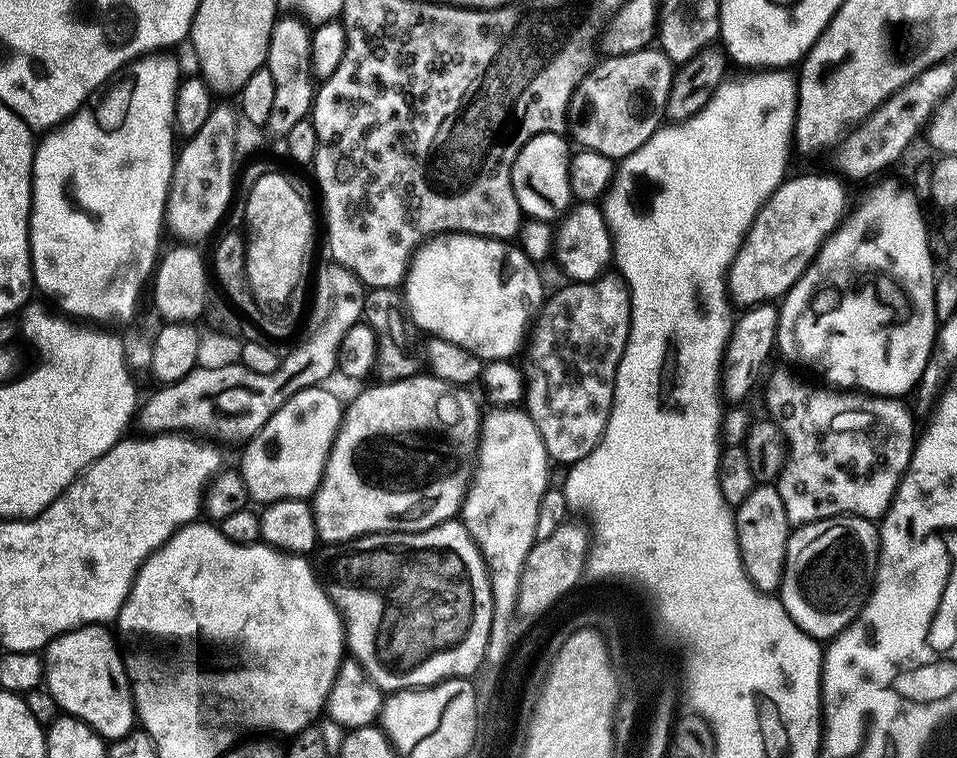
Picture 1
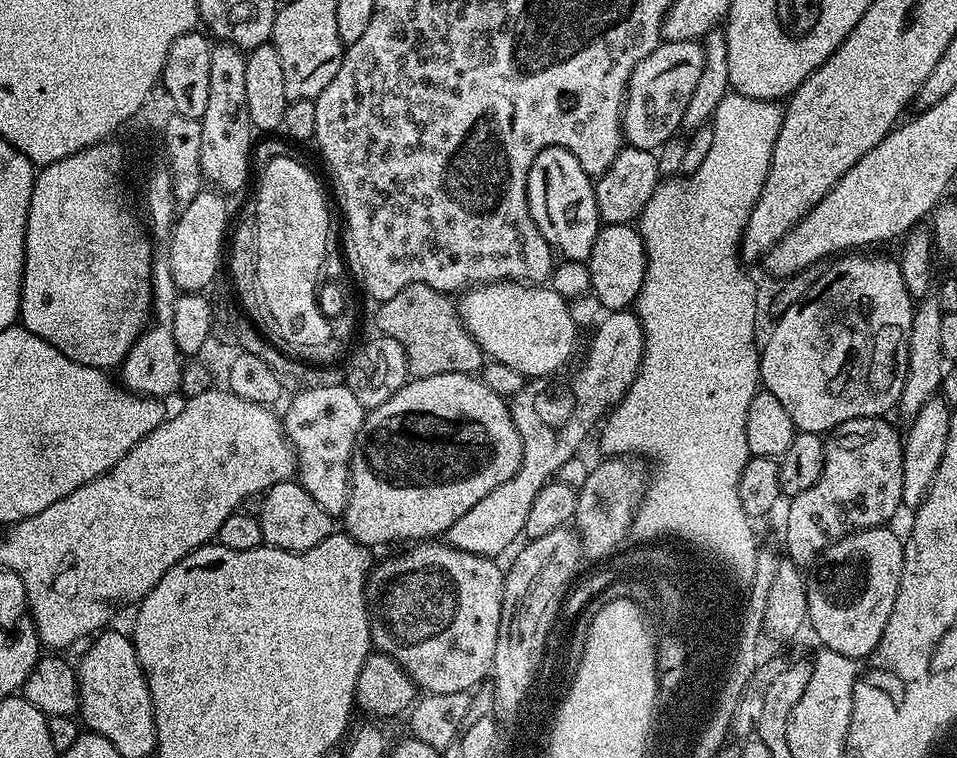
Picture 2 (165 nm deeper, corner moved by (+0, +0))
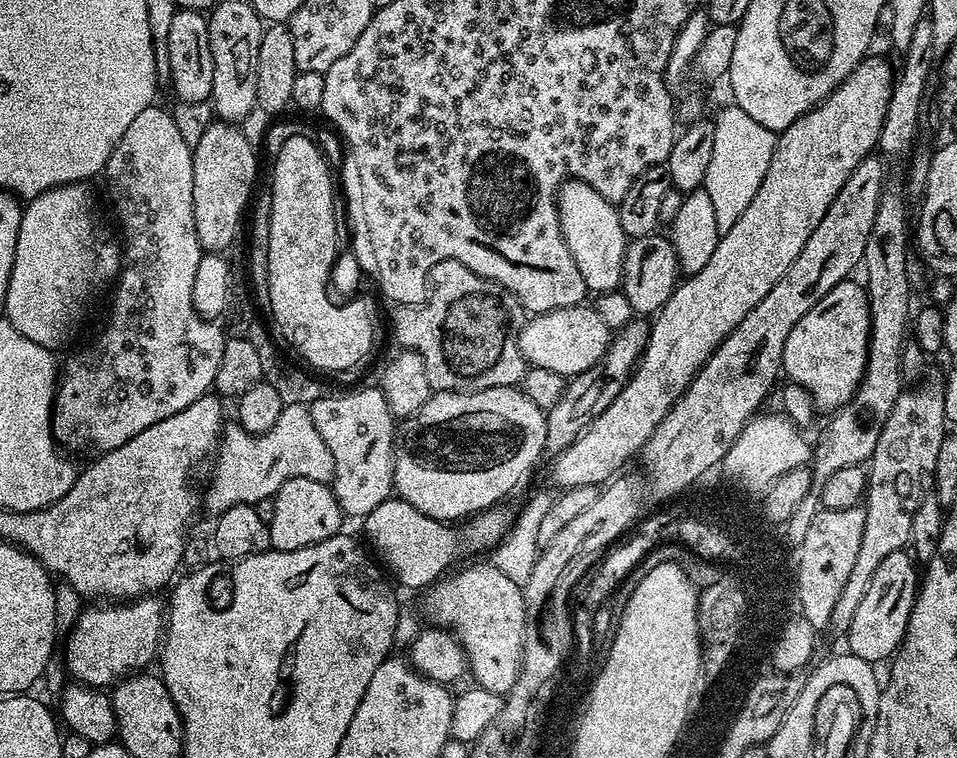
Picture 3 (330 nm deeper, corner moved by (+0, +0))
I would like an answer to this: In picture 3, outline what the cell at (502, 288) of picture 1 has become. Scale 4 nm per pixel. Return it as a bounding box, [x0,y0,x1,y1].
[520,304,610,378]

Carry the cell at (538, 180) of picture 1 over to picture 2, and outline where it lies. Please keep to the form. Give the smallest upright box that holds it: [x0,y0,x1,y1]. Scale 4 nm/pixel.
[528,144,602,261]

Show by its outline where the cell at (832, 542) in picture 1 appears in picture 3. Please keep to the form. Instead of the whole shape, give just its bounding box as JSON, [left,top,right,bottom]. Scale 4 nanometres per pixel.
[846,550,918,662]

